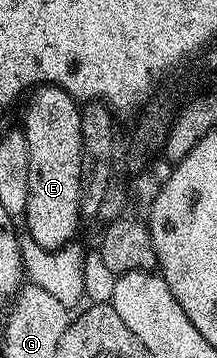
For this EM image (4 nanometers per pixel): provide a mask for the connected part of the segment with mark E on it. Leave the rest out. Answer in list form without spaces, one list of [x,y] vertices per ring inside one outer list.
[[[43,84],[36,87],[28,96],[31,97],[27,100],[27,109],[23,112],[21,124],[21,131],[25,134],[25,142],[29,146],[29,194],[25,232],[33,238],[33,242],[37,242],[37,246],[66,248],[74,241],[71,239],[78,234],[81,224],[81,104],[56,84]]]

